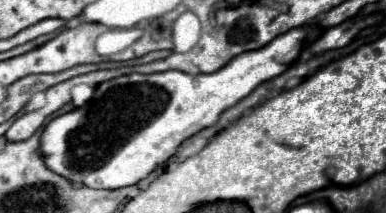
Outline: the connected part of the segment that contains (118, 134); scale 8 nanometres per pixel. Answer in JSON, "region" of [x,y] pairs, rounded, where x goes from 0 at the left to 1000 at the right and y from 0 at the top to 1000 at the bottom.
{"region":[[[806,117],[754,136],[712,174],[712,192],[702,192],[681,230],[624,249],[619,268],[598,277],[578,324],[541,352],[490,352],[474,333],[422,333],[396,352],[334,343],[256,390],[231,484],[168,540],[153,540],[122,577],[122,596],[106,624],[101,718],[122,793],[168,831],[184,869],[215,869],[236,887],[313,887],[313,878],[355,869],[407,775],[427,765],[443,728],[453,728],[459,690],[479,653],[500,643],[531,596],[557,587],[583,512],[604,502],[614,474],[640,455],[666,399],[728,352],[775,268],[775,249],[790,230],[801,183],[806,183]]]}

